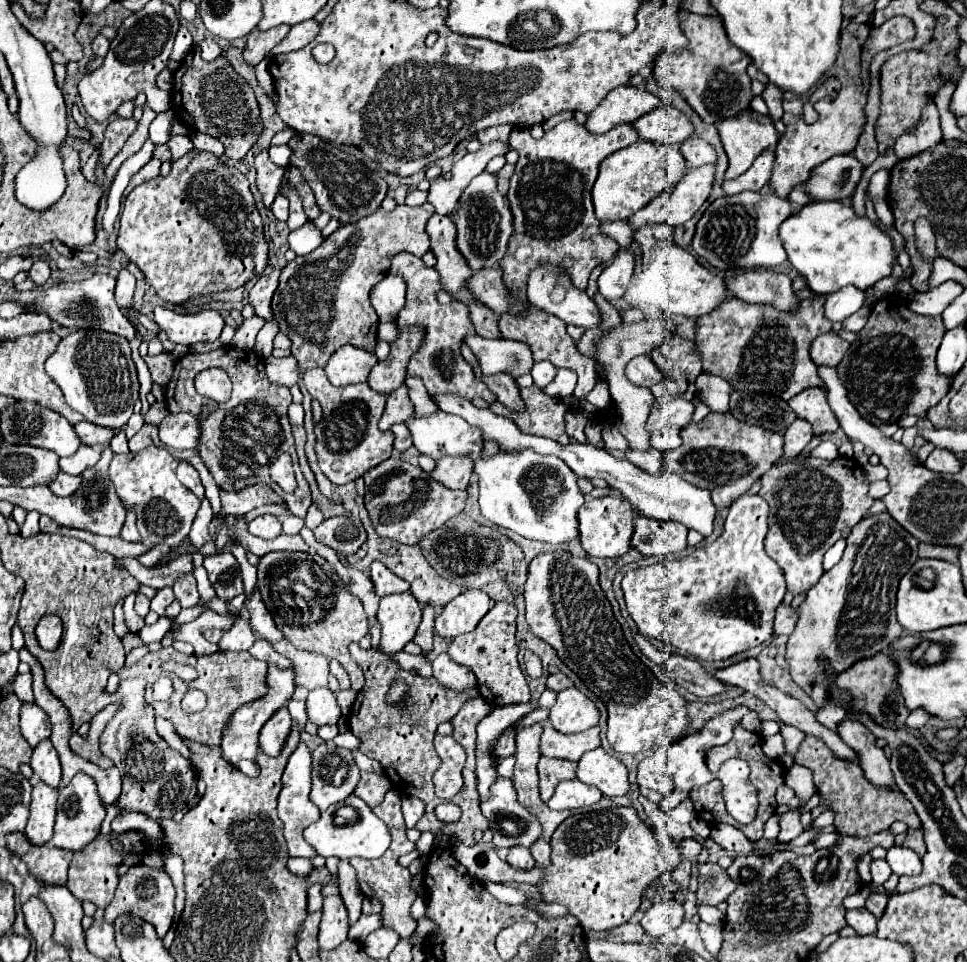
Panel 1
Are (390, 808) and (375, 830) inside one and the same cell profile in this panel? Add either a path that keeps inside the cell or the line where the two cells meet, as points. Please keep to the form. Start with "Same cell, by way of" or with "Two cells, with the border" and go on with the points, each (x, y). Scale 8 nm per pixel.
Two cells, with the border (350, 861), (355, 857), (367, 859), (380, 858), (390, 847), (391, 834), (388, 825), (372, 812), (372, 808)

